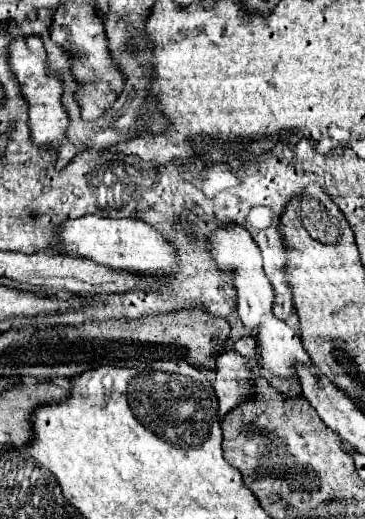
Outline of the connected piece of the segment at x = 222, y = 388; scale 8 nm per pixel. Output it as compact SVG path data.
M227 351L217 359L215 395L219 401L221 417L251 395L247 363L249 363L249 359L235 351Z

